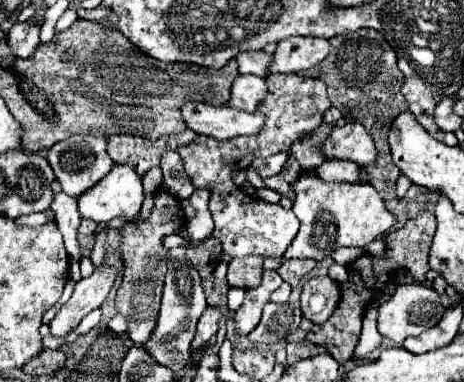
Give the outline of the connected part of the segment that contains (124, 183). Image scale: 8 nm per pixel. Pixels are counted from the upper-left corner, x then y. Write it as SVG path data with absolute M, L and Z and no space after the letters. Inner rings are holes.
M124 163L124 165L114 165L112 171L98 185L94 185L90 191L78 197L78 211L84 219L106 225L116 217L136 217L142 209L142 203L144 203L142 179L134 171L134 165Z

